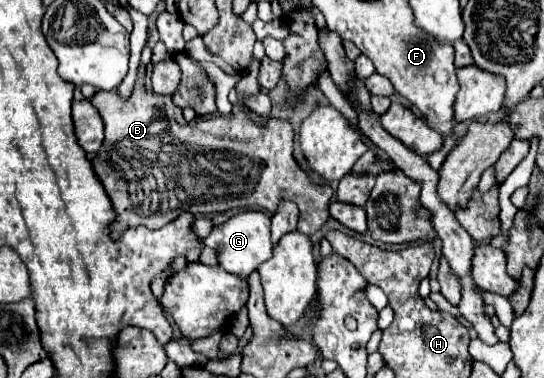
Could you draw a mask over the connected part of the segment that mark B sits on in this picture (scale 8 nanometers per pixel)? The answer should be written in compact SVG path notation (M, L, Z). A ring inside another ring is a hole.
M142 66L134 92L128 100L122 100L116 90L98 90L90 102L100 112L106 128L104 148L92 158L92 168L98 180L102 182L116 214L116 218L110 222L110 238L114 240L118 240L124 230L132 226L146 226L156 230L172 222L180 212L212 214L226 212L232 208L262 208L274 214L278 204L284 200L296 202L300 210L298 232L310 236L328 218L328 202L332 198L332 188L328 184L314 184L308 174L298 166L292 156L294 130L286 120L268 116L266 122L258 126L250 118L250 110L244 104L234 104L230 116L216 116L210 120L196 118L186 124L180 108L172 102L170 96L146 92Z

